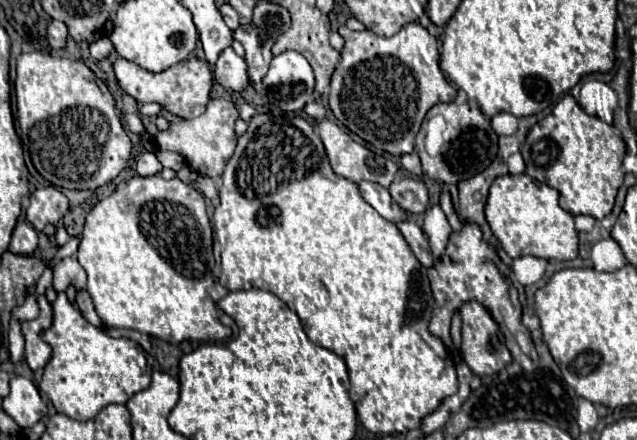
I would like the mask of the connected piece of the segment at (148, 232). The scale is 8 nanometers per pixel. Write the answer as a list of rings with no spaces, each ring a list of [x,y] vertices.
[[[159,174],[149,176],[149,178],[135,176],[125,186],[117,188],[111,196],[97,202],[85,218],[77,258],[79,258],[79,264],[83,266],[83,270],[87,272],[87,292],[93,300],[95,312],[109,328],[133,328],[133,330],[139,330],[143,334],[149,334],[149,336],[155,336],[155,338],[161,338],[161,340],[173,342],[173,344],[179,344],[183,340],[225,340],[227,336],[231,336],[231,330],[219,322],[217,304],[209,296],[209,288],[215,284],[215,276],[211,270],[211,268],[215,268],[215,258],[213,258],[213,238],[211,238],[211,224],[209,224],[209,216],[207,216],[207,208],[205,208],[205,198],[201,192],[197,192],[189,184],[183,184],[179,178],[163,180]]]

